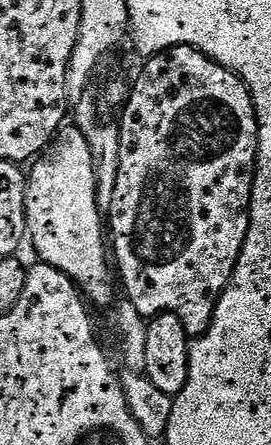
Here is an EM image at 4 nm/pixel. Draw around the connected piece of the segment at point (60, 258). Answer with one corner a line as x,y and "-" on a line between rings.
75,127
61,128
52,144
40,154
38,160
27,170
26,203
24,214
28,217
27,236
30,245
36,248
36,253
45,265
52,265
62,271
76,284
77,290
93,306
108,305
118,289
112,286
114,269
110,264
110,245
106,240
106,221
102,216
99,201
96,198
96,171
92,161
90,143
86,135

